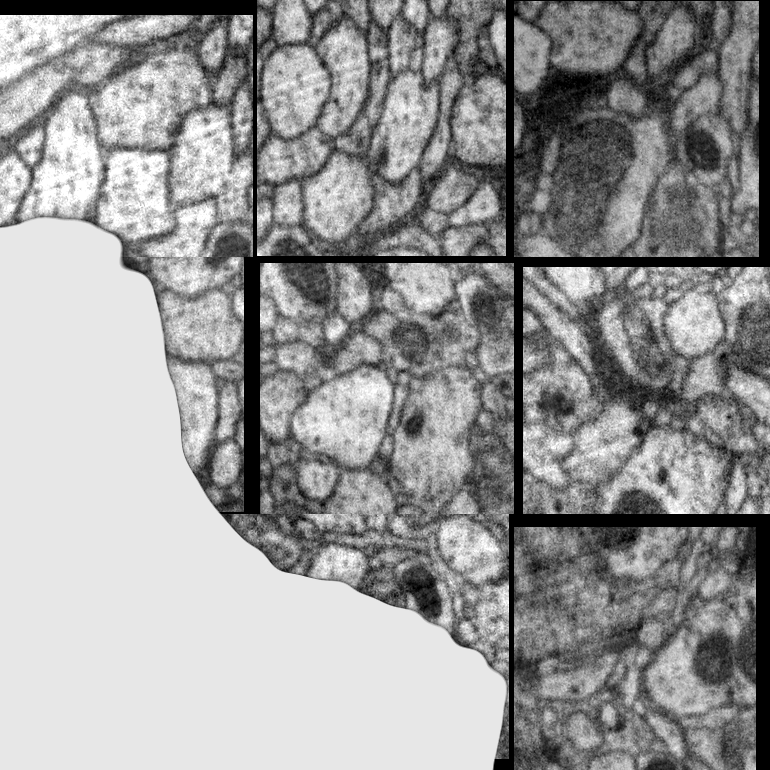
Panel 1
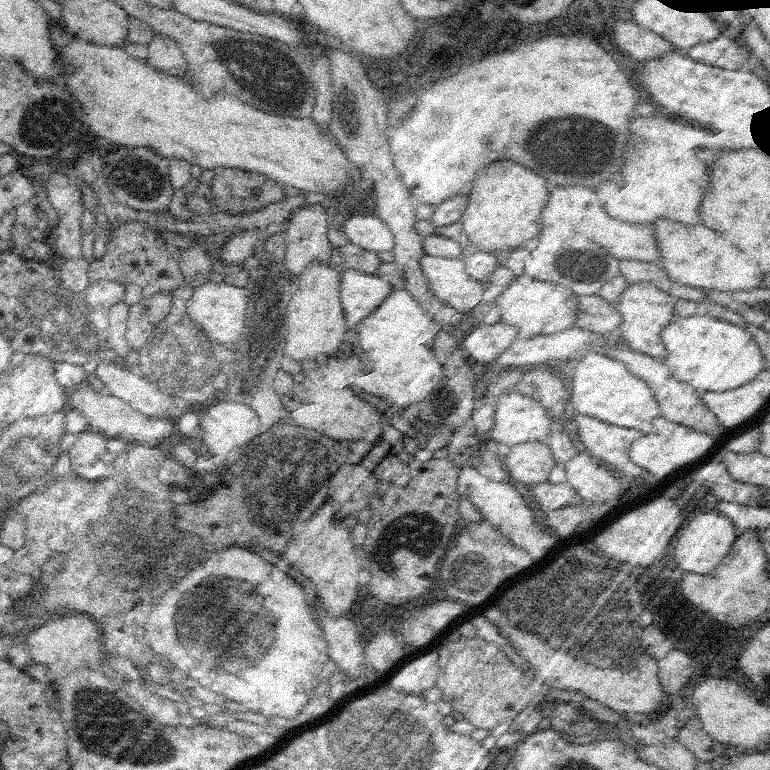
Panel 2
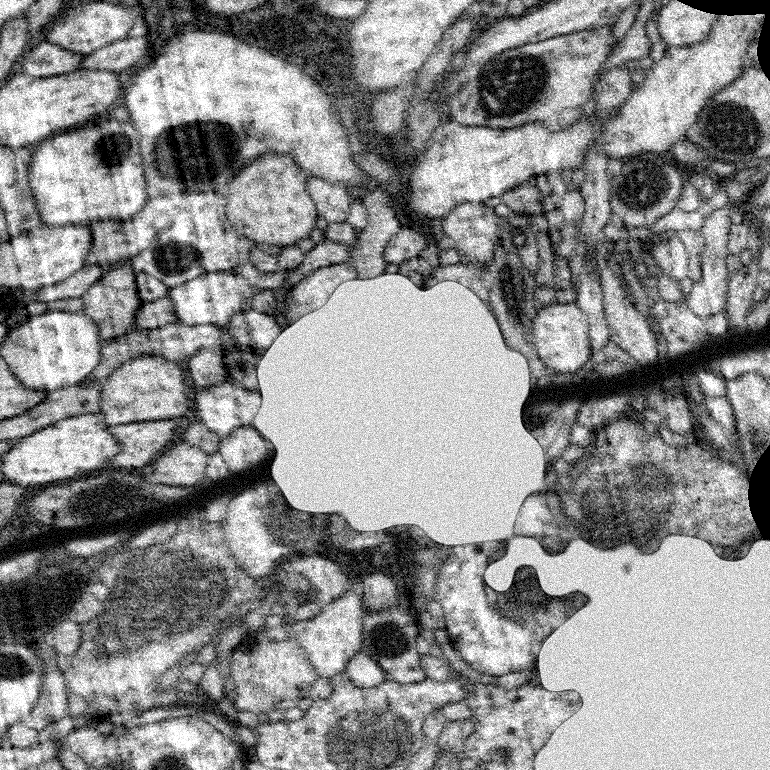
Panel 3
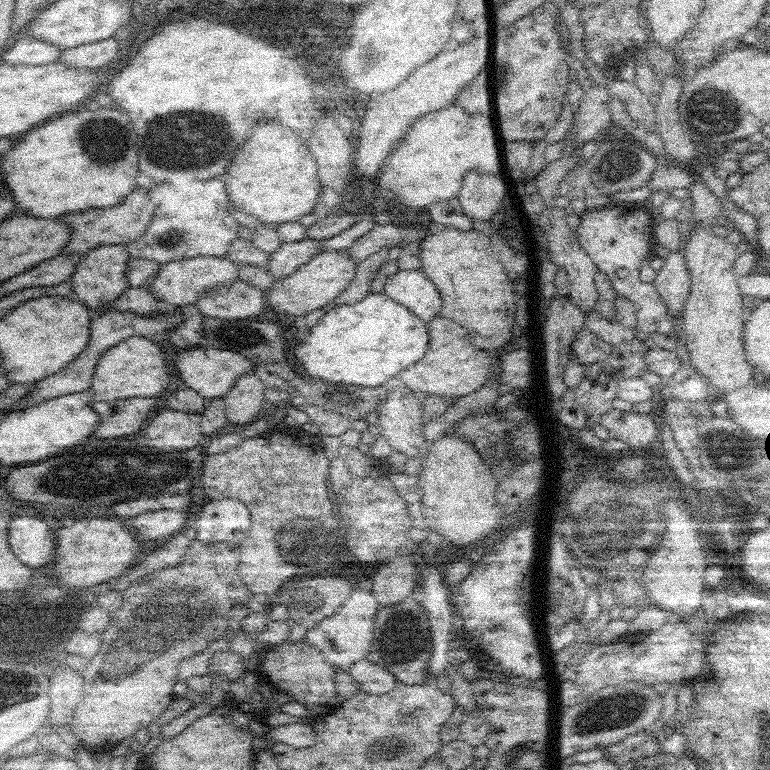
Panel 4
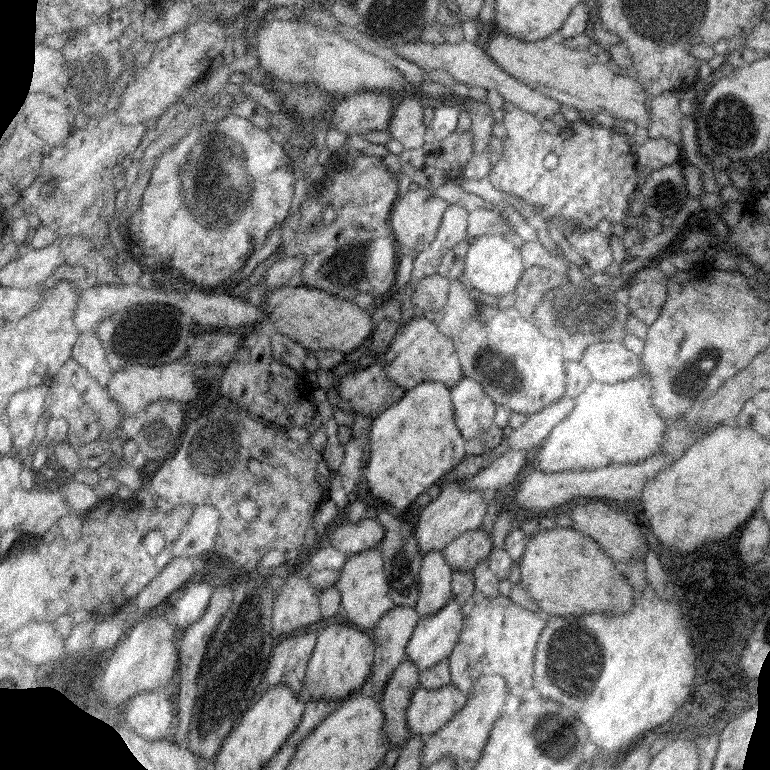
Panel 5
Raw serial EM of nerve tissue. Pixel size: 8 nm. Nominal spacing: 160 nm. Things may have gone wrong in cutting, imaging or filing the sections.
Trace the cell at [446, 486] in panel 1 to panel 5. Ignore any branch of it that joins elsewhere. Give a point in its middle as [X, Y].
[418, 352]

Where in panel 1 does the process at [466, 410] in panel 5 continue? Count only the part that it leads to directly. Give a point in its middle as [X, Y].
[315, 480]

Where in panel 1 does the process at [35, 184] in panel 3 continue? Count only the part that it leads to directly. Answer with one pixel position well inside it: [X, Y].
[134, 205]

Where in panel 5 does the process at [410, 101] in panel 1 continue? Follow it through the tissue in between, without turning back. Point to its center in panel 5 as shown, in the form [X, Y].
[274, 714]

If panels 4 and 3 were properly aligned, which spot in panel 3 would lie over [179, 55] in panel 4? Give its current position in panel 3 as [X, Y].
[169, 62]

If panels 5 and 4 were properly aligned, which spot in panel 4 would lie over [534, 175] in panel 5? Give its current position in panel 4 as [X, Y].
[601, 287]

